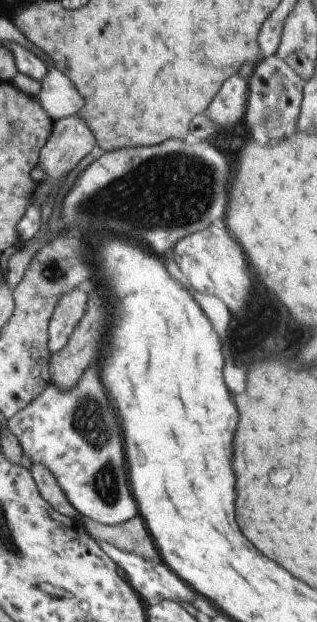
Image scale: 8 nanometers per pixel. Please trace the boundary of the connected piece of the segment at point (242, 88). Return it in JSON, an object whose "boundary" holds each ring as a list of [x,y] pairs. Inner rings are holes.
{"boundary":[[[237,74],[229,77],[208,105],[207,117],[215,121],[221,130],[236,127],[245,115],[248,93],[248,79]]]}

